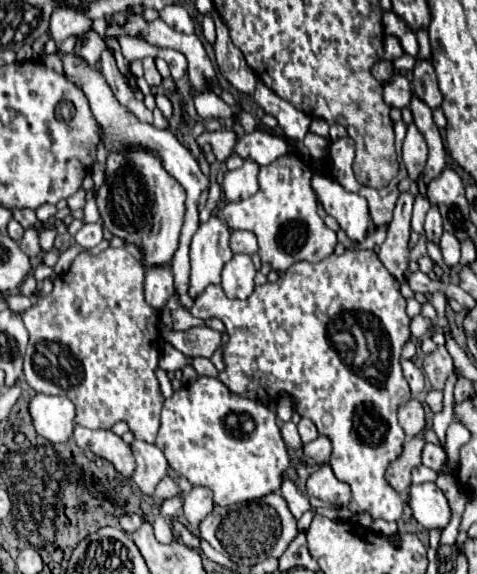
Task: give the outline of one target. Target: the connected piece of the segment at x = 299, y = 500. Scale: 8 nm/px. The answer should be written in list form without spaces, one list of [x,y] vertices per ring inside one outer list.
[[[284,478],[284,482],[282,482],[282,496],[288,502],[288,508],[290,508],[290,512],[294,514],[296,520],[300,520],[302,514],[312,508],[310,502],[308,502],[308,496],[298,492],[296,486],[292,484],[292,480],[288,480],[288,478]]]

